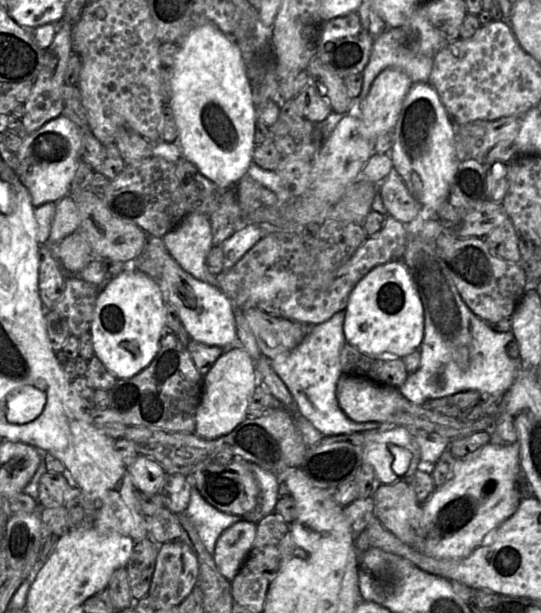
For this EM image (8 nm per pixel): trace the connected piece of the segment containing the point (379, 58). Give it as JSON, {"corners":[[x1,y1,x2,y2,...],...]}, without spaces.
{"corners":[[387,28,373,43,369,61,362,72,362,88,348,114,358,116,360,105,367,96,374,79,383,70,397,68,403,71,412,83,428,82,433,57,412,53,402,43,402,29]]}

